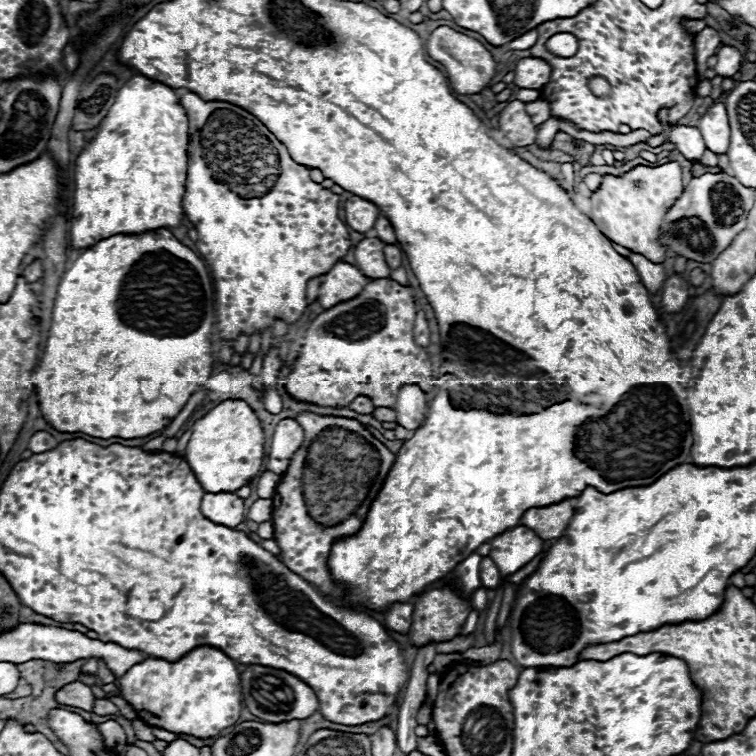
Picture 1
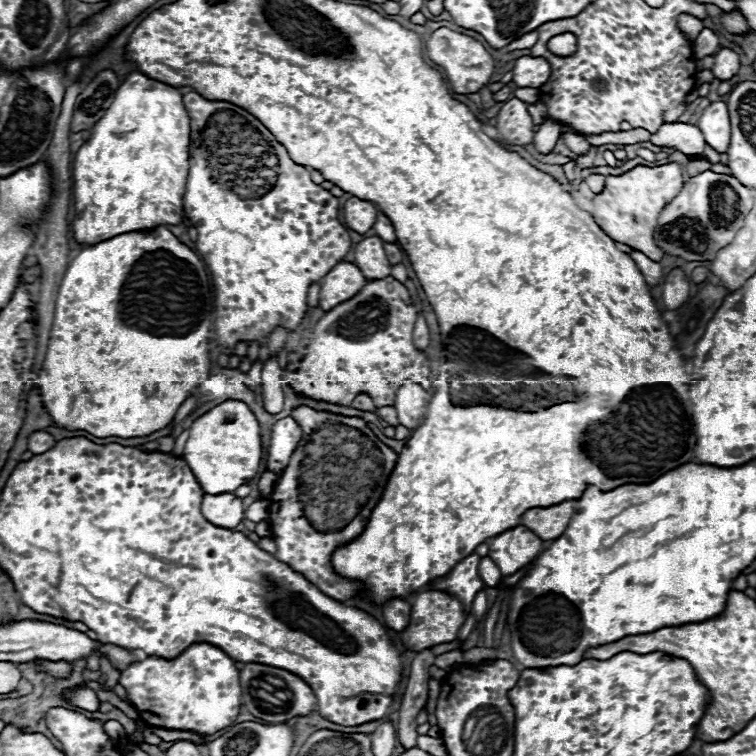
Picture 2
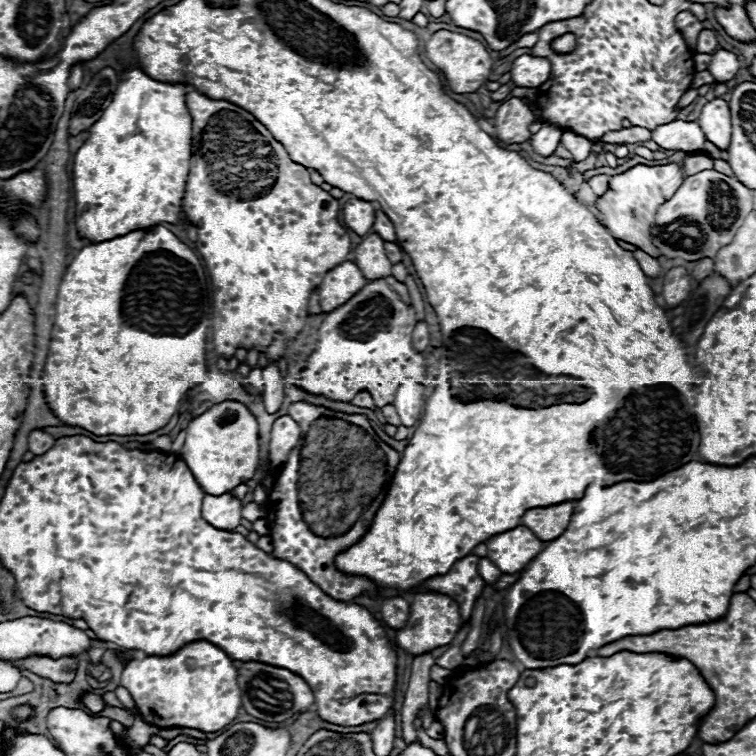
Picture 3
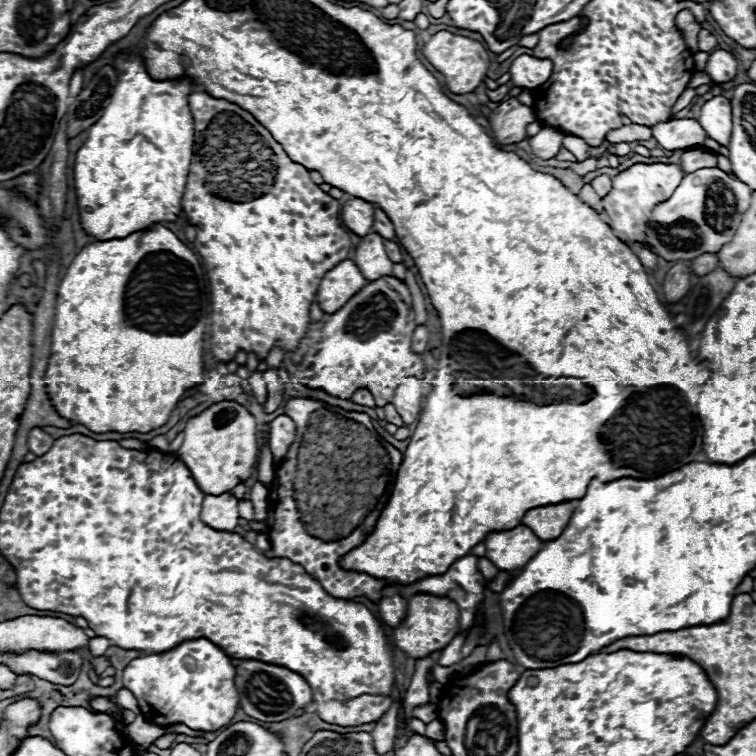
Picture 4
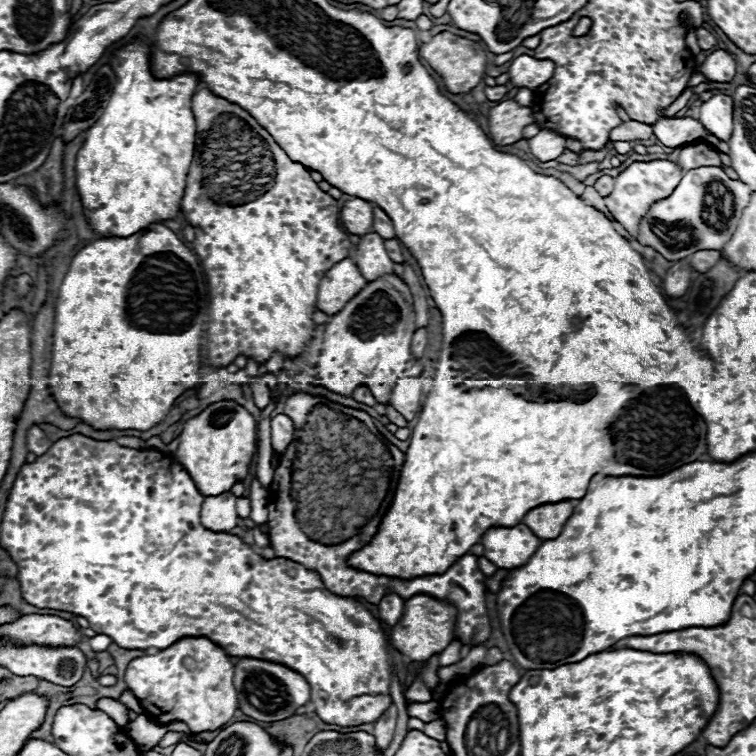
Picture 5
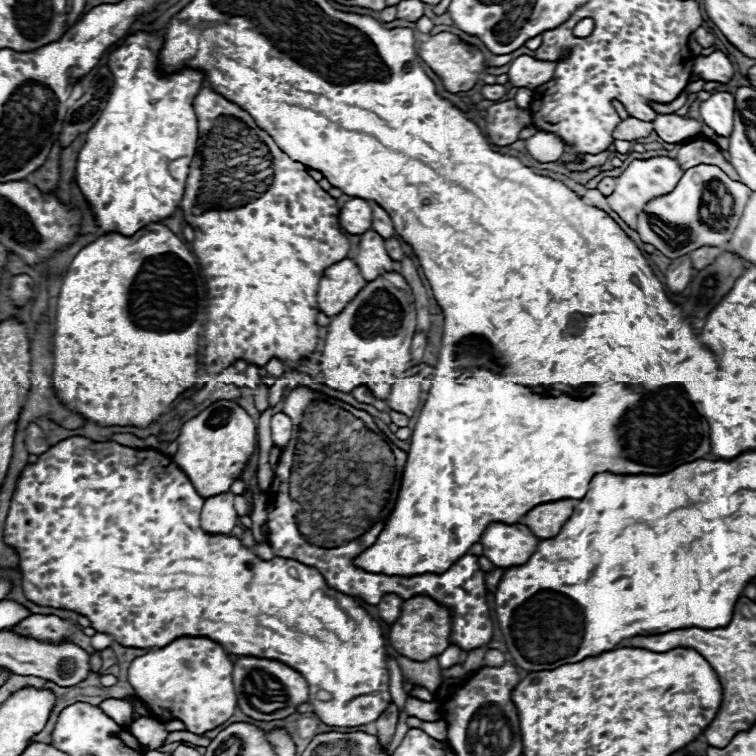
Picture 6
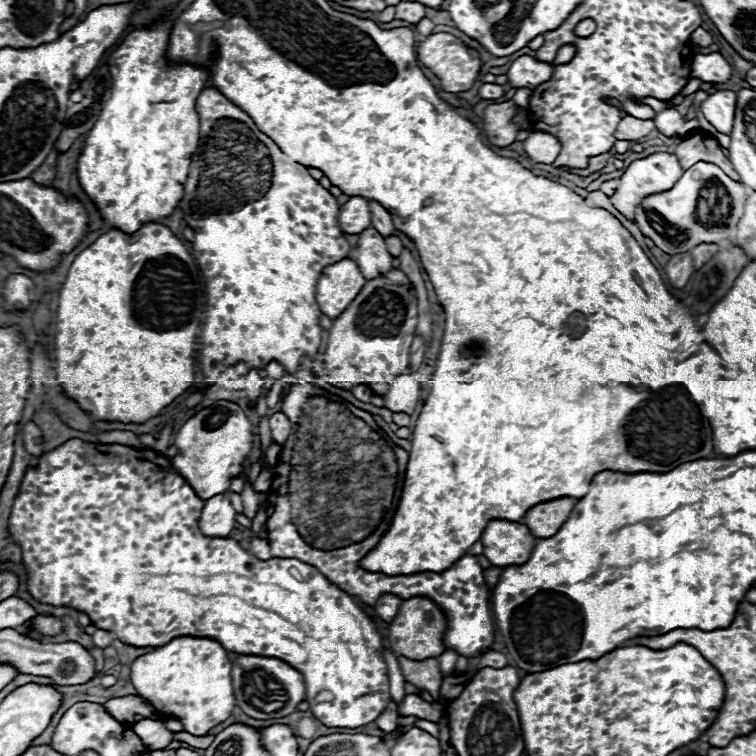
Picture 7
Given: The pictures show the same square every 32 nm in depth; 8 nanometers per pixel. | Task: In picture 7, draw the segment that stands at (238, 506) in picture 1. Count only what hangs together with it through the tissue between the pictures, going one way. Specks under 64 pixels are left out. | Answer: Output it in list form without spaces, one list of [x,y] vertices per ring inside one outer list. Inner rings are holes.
[[[230,492],[208,498],[202,508],[200,530],[210,538],[224,538],[236,526],[236,510],[230,506]]]

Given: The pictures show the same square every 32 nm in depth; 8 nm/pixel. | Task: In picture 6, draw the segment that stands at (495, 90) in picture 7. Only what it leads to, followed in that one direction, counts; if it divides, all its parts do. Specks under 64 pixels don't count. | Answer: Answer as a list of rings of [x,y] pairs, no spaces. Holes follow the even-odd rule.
[[[484,85],[482,88],[482,95],[485,99],[498,101],[506,93],[506,89],[503,85]]]

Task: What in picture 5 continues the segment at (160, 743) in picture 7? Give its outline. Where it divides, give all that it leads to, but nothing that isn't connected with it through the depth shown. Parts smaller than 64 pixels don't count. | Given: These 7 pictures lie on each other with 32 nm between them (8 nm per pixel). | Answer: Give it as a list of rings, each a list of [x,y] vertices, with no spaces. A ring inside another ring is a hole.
[[[140,714],[136,720],[132,720],[126,726],[126,732],[128,732],[128,736],[134,738],[138,748],[146,752],[146,750],[152,750],[154,746],[158,746],[158,742],[166,734],[166,728],[162,724],[158,724],[158,722],[152,722],[144,714]]]

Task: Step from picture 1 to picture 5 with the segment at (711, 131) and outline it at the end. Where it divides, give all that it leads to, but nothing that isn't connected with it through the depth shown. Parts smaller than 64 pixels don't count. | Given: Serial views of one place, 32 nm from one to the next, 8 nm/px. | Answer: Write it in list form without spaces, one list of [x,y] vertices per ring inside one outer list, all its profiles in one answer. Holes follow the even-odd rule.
[[[714,94],[700,108],[700,122],[720,140],[728,140],[732,134],[734,100],[728,94]]]

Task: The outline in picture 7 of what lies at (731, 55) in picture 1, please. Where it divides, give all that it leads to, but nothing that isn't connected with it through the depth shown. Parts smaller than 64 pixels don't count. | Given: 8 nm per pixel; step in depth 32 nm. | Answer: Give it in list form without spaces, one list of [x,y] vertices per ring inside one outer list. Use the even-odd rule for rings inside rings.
[[[714,52],[714,54],[696,54],[694,60],[692,60],[692,70],[690,70],[690,76],[692,78],[698,78],[706,84],[712,84],[712,82],[726,82],[730,78],[730,64],[724,60],[722,54]]]

